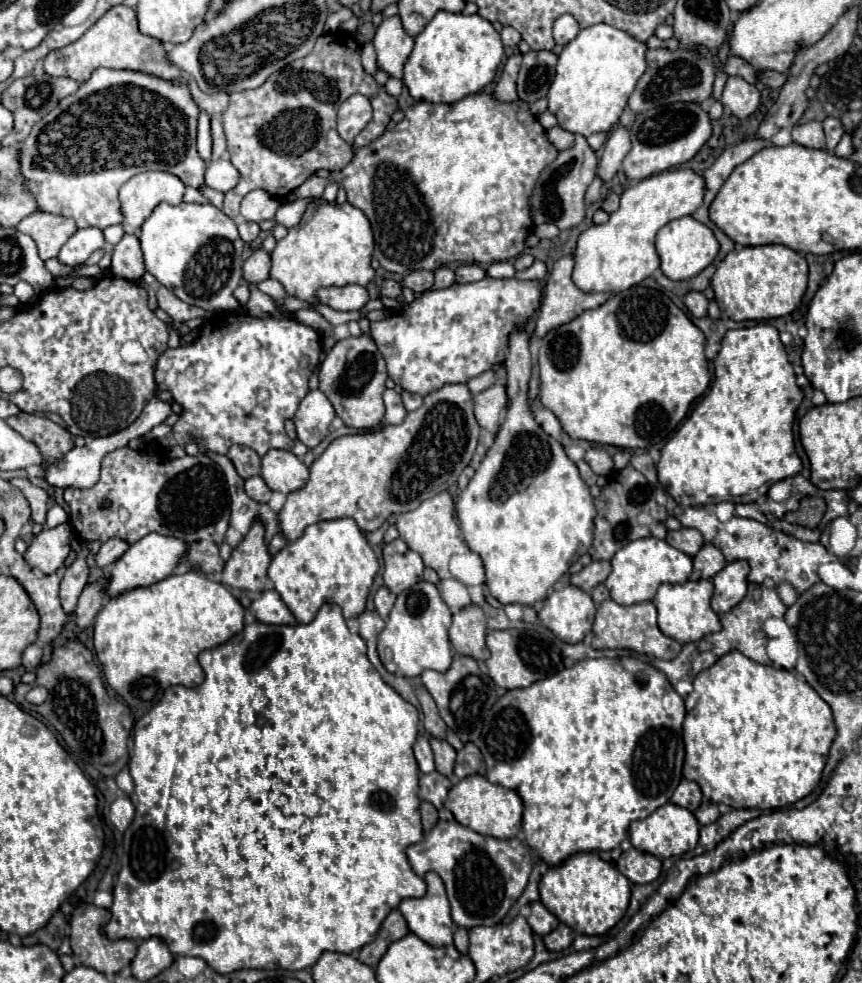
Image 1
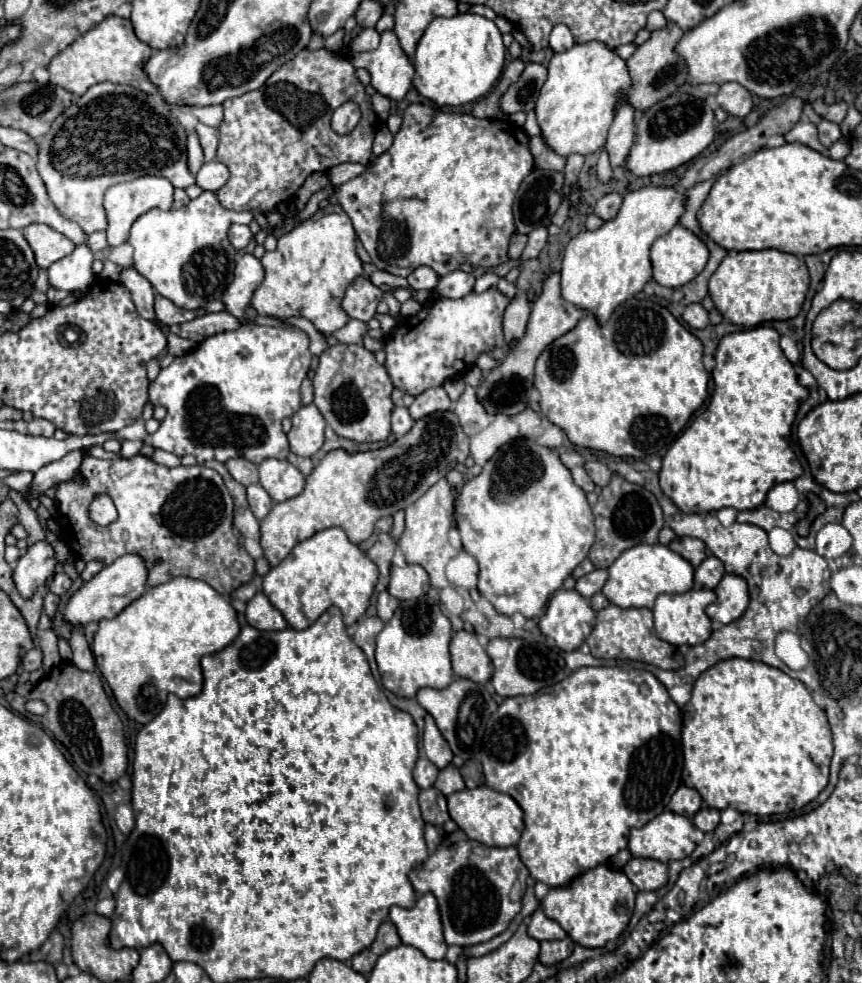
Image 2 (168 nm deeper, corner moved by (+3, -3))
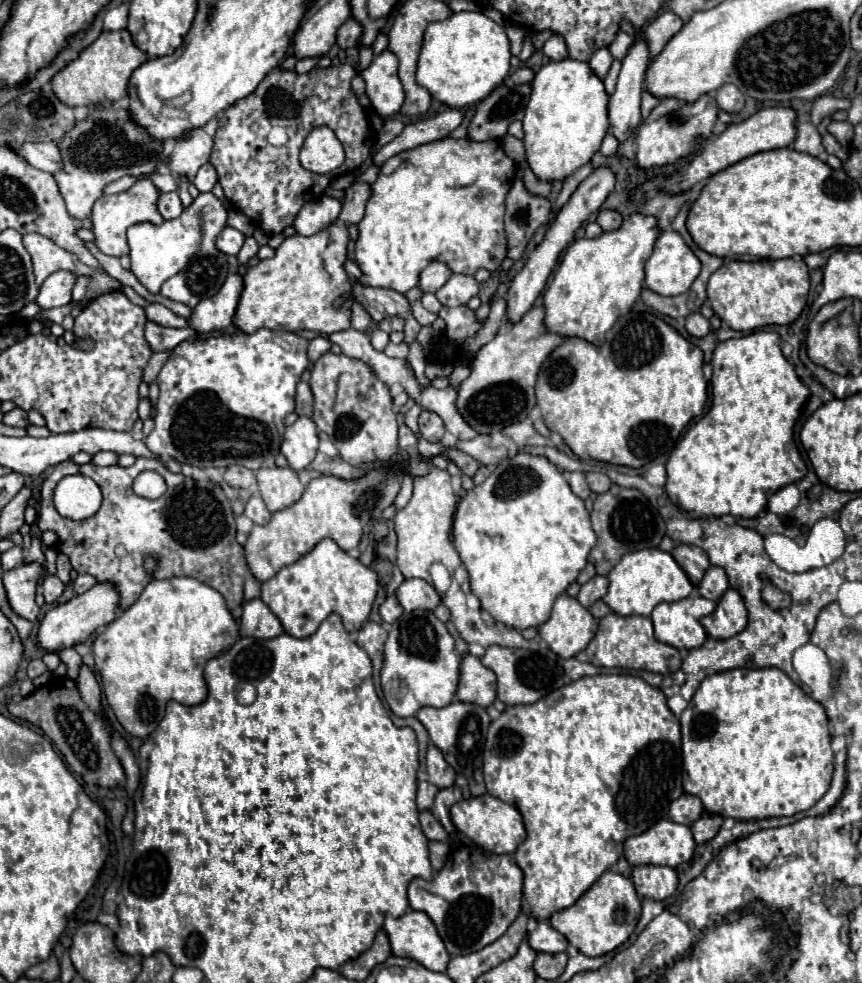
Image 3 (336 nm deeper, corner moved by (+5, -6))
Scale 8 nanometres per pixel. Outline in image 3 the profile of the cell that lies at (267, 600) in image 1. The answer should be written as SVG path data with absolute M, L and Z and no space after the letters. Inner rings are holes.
M261 598L245 602L241 616L241 636L251 636L257 640L267 640L283 634L283 626L277 616L263 604Z

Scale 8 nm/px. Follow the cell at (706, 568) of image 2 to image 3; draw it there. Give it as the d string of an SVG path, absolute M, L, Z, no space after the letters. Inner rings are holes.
M711 566L711 568L705 572L703 580L699 582L697 592L699 592L703 598L707 598L707 600L717 602L727 588L729 588L729 582L727 582L725 570L723 570L723 568L717 568L717 566Z

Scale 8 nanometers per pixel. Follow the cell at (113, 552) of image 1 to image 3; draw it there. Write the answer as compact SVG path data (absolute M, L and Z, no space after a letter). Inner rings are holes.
M79 574L77 580L75 580L75 594L87 592L95 582L97 582L95 576L91 576L91 574Z

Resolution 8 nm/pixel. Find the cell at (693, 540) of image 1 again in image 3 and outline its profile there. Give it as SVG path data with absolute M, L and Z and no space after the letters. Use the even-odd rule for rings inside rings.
M677 544L671 550L671 556L677 560L677 564L687 572L689 580L697 586L699 580L703 578L705 570L711 566L707 554L699 548L699 546L691 546L691 544Z

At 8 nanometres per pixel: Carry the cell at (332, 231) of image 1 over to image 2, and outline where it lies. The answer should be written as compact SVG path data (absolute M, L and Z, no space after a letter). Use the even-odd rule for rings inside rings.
M329 204L323 213L281 235L277 249L261 257L265 279L251 299L251 307L259 315L279 319L305 317L321 333L333 333L349 321L341 301L353 279L363 273L361 259L355 253L355 229L349 215L339 205Z

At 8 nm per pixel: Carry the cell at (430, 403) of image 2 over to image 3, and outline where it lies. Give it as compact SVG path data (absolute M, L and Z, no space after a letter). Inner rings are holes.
M423 410L419 414L419 430L421 430L421 434L423 434L425 440L437 442L445 434L445 424L443 424L443 420L441 420L439 414L435 414L431 410Z

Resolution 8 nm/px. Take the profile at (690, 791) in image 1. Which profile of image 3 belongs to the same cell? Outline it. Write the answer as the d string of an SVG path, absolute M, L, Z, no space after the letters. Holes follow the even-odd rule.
M683 794L681 798L673 800L669 808L669 818L675 820L677 824L687 824L687 826L691 826L691 822L695 822L701 814L703 814L703 804L693 794Z

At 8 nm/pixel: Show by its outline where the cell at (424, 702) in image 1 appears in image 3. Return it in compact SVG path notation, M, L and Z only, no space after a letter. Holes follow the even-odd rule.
M429 744L427 750L427 776L427 780L437 788L447 788L455 782L455 770L447 764L447 760L439 752L439 748L435 748L435 744Z

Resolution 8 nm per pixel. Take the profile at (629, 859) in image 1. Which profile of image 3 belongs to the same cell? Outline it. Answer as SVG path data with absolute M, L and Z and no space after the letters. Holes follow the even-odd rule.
M635 866L631 882L639 896L651 900L665 900L677 890L677 874L669 866Z

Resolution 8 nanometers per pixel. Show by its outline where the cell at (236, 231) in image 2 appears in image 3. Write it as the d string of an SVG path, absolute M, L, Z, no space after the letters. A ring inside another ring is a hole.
M231 226L223 228L223 232L217 236L217 248L225 254L239 254L243 242L245 242L245 234Z

